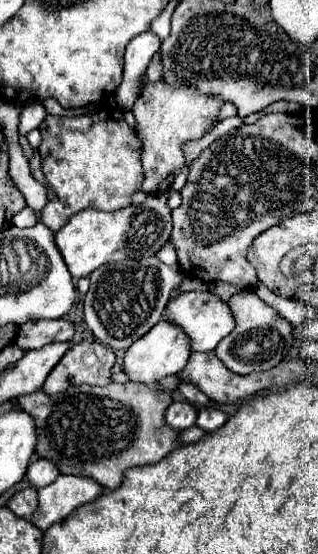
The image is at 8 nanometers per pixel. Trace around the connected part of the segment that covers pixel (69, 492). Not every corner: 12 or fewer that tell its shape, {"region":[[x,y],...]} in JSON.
{"region":[[60,474],[38,488],[32,522],[40,530],[96,500],[104,488],[88,476]]}

